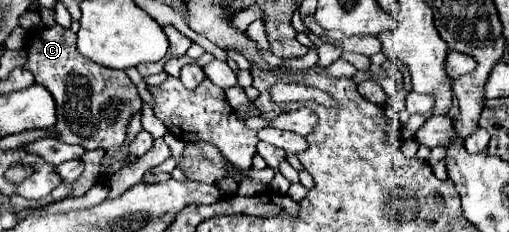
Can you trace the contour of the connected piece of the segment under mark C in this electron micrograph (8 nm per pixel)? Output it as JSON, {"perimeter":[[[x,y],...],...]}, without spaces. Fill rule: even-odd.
{"perimeter":[[[59,24],[51,28],[27,30],[25,34],[27,62],[25,68],[35,76],[35,84],[45,86],[57,104],[57,140],[79,144],[85,150],[121,146],[127,140],[129,120],[141,112],[143,100],[137,86],[123,70],[103,68],[77,52],[77,34]]]}

